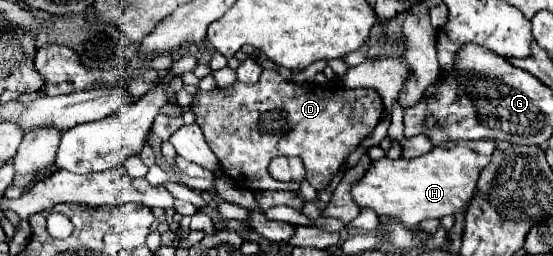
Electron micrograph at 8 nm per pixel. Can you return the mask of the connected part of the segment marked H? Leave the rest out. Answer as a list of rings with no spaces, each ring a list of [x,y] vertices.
[[[460,141],[460,147],[456,143],[434,147],[430,153],[414,157],[414,159],[390,159],[382,157],[378,161],[372,161],[366,169],[364,177],[352,185],[352,199],[360,209],[372,209],[378,217],[394,217],[408,229],[416,227],[424,219],[440,219],[444,215],[454,215],[458,211],[464,211],[470,199],[470,193],[476,187],[480,171],[488,165],[496,145],[494,141]]]

